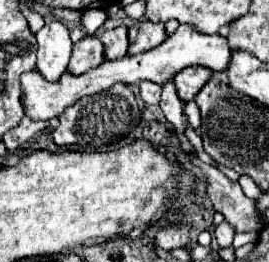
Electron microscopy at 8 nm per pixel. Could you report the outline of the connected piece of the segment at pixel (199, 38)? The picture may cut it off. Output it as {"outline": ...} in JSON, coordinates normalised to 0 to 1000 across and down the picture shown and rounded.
{"outline":[[[665,95],[665,111],[628,134],[599,172],[576,187],[524,202],[524,210],[465,210],[428,233],[383,233],[368,256],[346,271],[323,271],[309,286],[264,286],[242,271],[219,309],[190,317],[175,309],[145,271],[100,271],[78,286],[78,393],[93,408],[93,439],[123,462],[197,462],[219,454],[227,431],[286,393],[316,363],[353,363],[368,347],[405,340],[428,317],[517,317],[517,309],[569,309],[569,317],[613,317],[636,309],[673,263],[747,248],[784,271],[836,271],[859,233],[859,179],[844,172],[844,149],[822,141],[814,126],[799,134],[762,134],[732,118],[710,95]]]}

